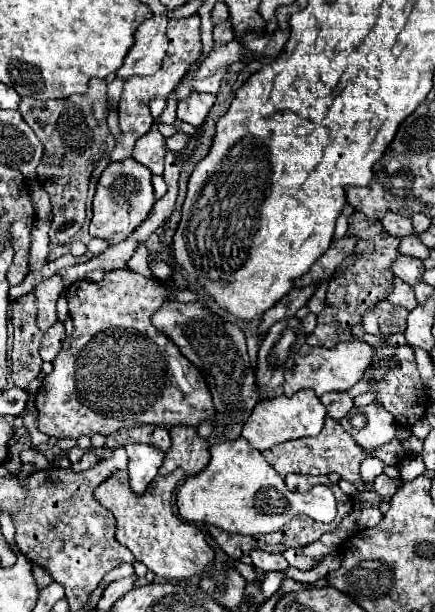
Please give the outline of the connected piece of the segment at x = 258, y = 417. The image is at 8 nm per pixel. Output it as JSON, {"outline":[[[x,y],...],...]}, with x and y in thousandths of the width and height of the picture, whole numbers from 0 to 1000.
{"outline":[[[697,636],[683,639],[678,645],[660,649],[660,645],[637,645],[623,649],[614,655],[595,655],[591,665],[582,668],[582,678],[572,681],[572,688],[559,698],[559,714],[595,737],[609,737],[628,727],[669,721],[669,717],[692,717],[692,714],[724,714],[738,708],[743,701],[743,685],[747,685],[752,672],[738,662],[733,649],[724,645],[724,639]]]}

